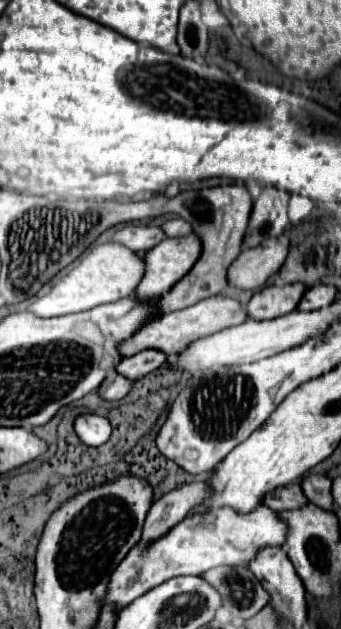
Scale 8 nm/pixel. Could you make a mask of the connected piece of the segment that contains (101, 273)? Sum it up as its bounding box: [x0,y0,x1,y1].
[29,228,143,318]

